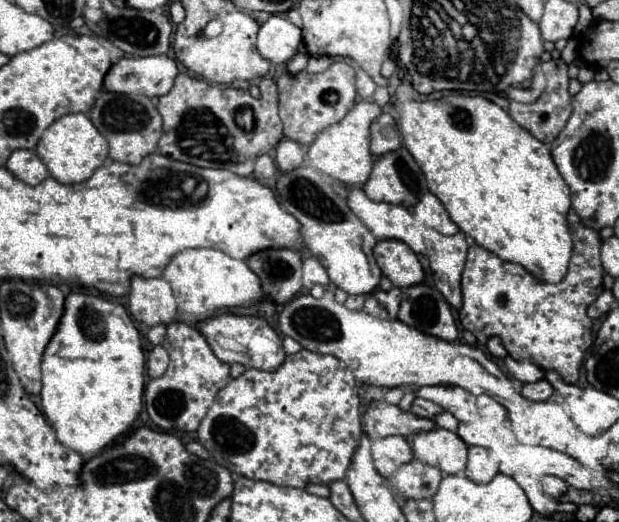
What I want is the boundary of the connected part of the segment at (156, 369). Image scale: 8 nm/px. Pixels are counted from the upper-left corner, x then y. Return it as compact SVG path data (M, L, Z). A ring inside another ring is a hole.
M155 345L153 351L149 353L149 359L147 359L147 375L151 379L157 379L157 377L161 377L165 373L167 365L169 365L167 351L161 345Z

